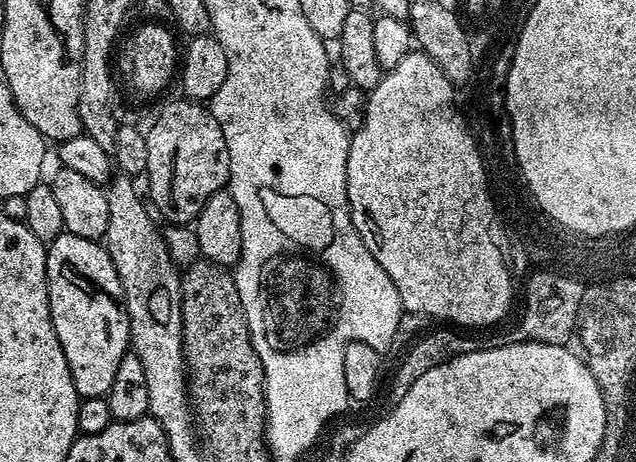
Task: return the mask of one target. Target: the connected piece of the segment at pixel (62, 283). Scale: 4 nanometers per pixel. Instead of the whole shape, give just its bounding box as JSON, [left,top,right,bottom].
[46,232,130,399]

